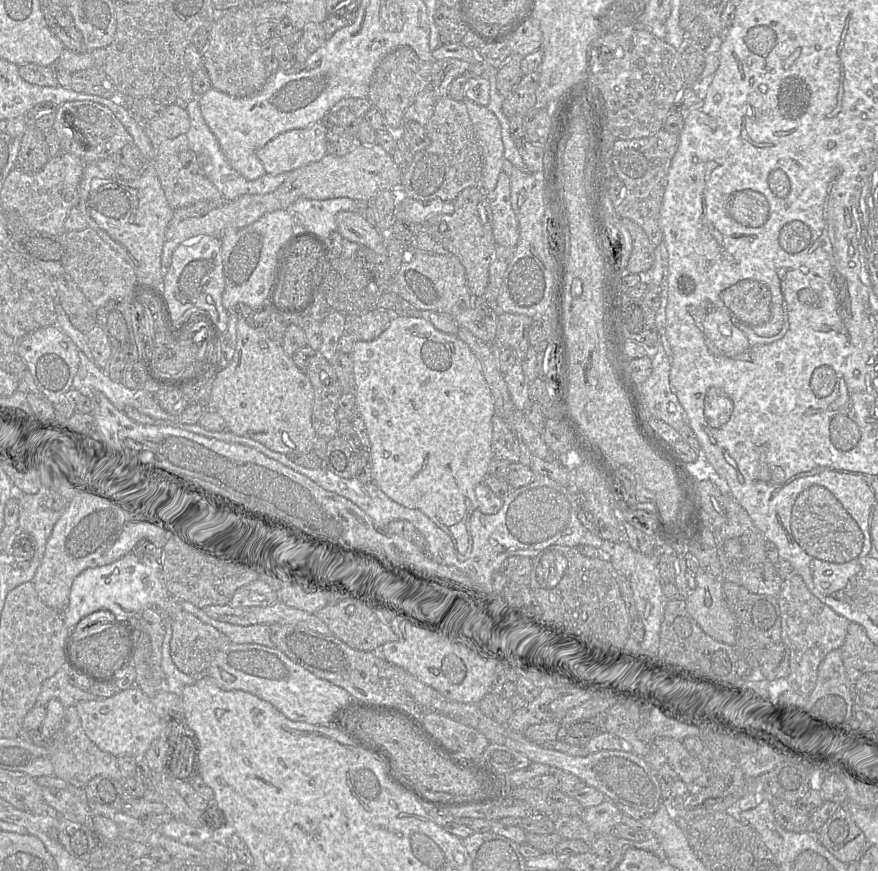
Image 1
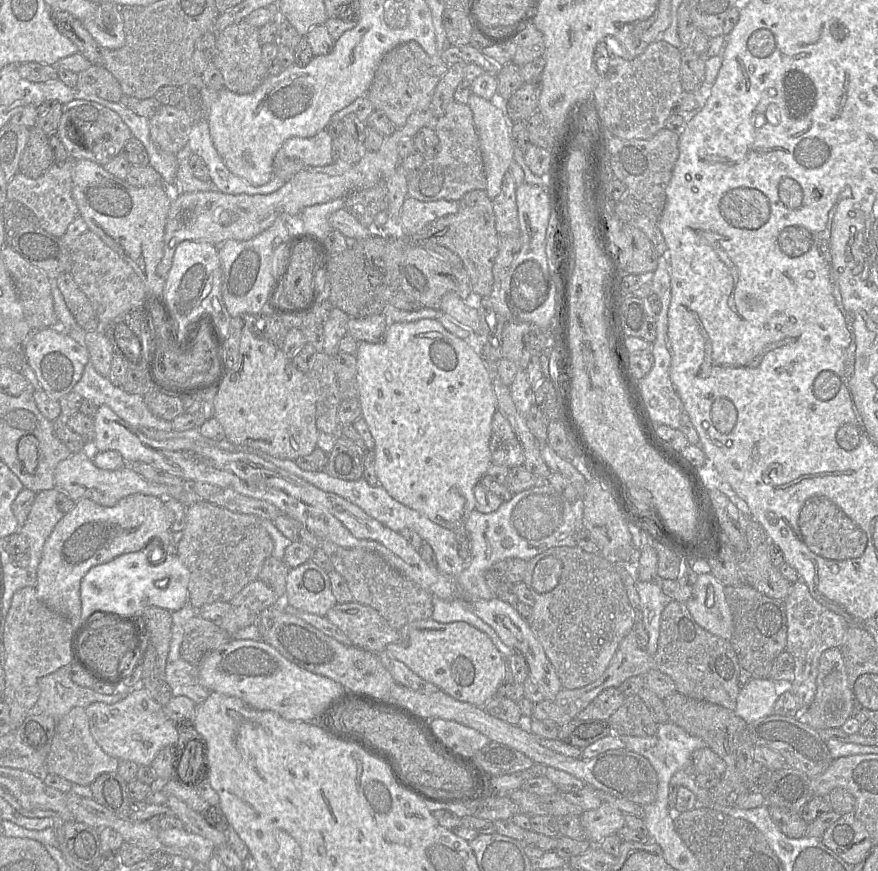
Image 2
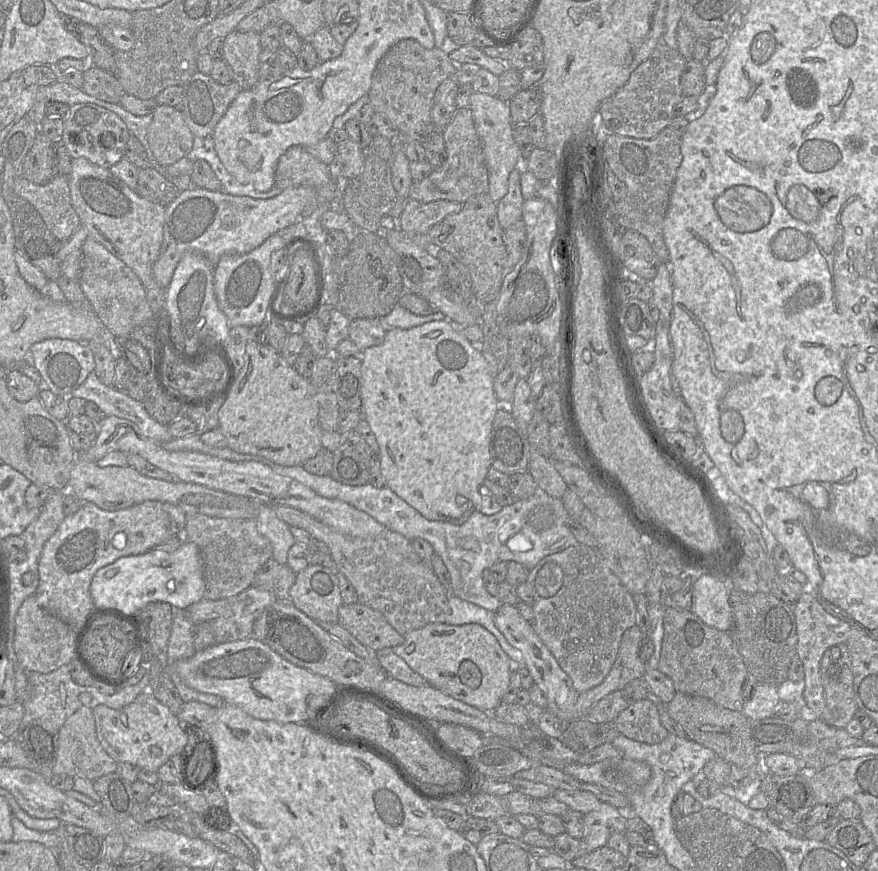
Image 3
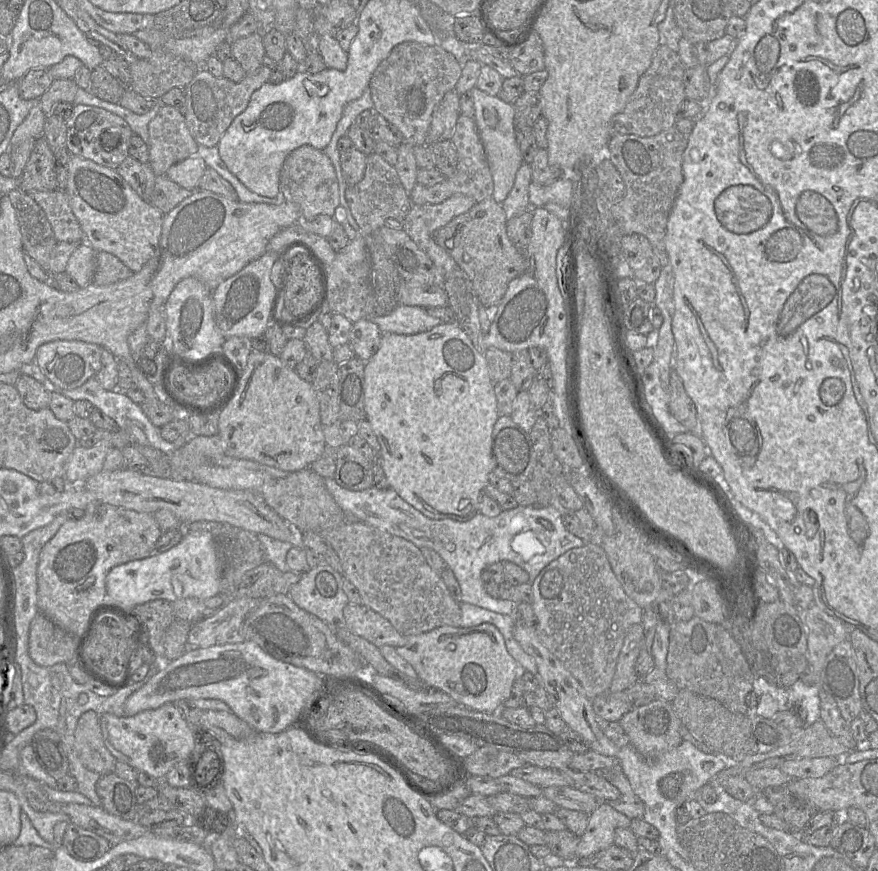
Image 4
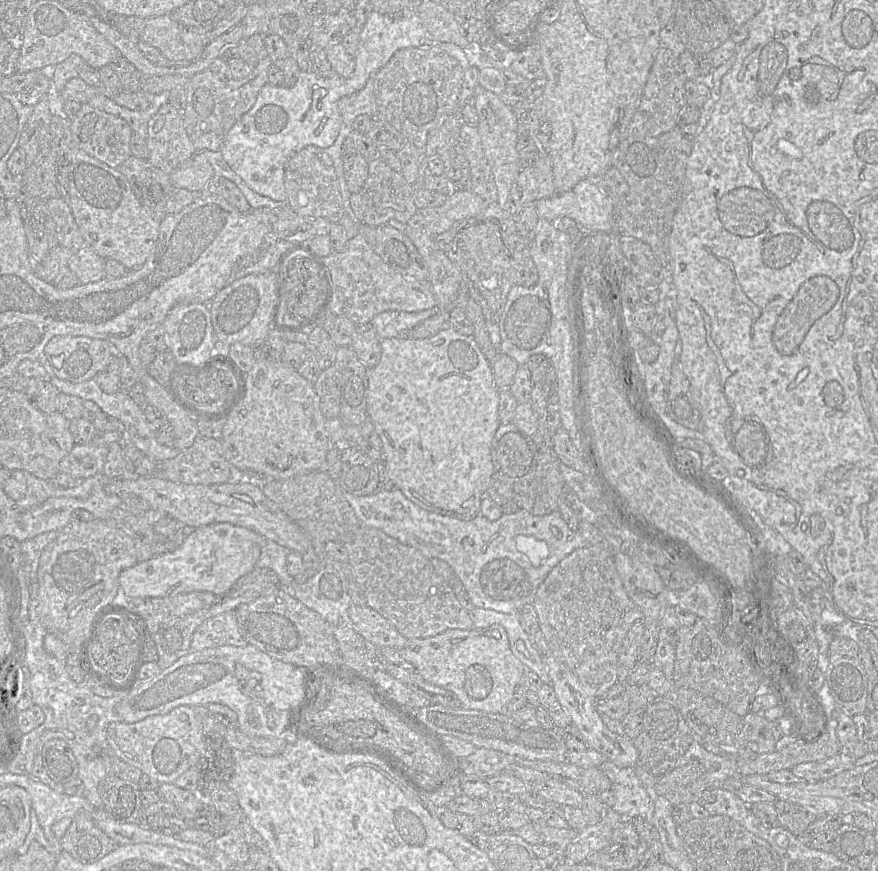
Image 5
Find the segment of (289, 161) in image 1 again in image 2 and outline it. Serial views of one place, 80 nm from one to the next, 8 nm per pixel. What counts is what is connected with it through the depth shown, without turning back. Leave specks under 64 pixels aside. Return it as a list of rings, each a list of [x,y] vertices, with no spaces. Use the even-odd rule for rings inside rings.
[[[326,129],[321,130],[316,135],[309,138],[292,137],[287,139],[274,157],[273,175],[274,170],[281,165],[281,161],[284,159],[300,160],[306,167],[326,166],[331,164],[333,162],[332,139],[333,138]]]

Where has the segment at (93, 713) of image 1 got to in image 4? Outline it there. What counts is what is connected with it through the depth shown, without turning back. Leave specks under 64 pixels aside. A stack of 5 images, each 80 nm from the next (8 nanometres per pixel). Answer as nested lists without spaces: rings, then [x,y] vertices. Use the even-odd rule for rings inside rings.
[[[164,704],[134,716],[117,717],[104,713],[99,717],[99,724],[104,744],[117,761],[157,780],[164,780],[176,764],[190,757],[195,747],[196,729],[187,722],[181,710],[174,704]]]

